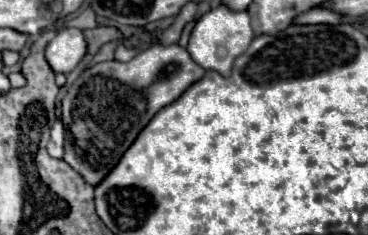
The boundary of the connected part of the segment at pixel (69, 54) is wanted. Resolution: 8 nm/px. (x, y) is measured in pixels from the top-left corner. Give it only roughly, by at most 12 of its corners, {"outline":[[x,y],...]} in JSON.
{"outline":[[62,28],[46,46],[56,74],[72,72],[84,58],[78,28]]}

